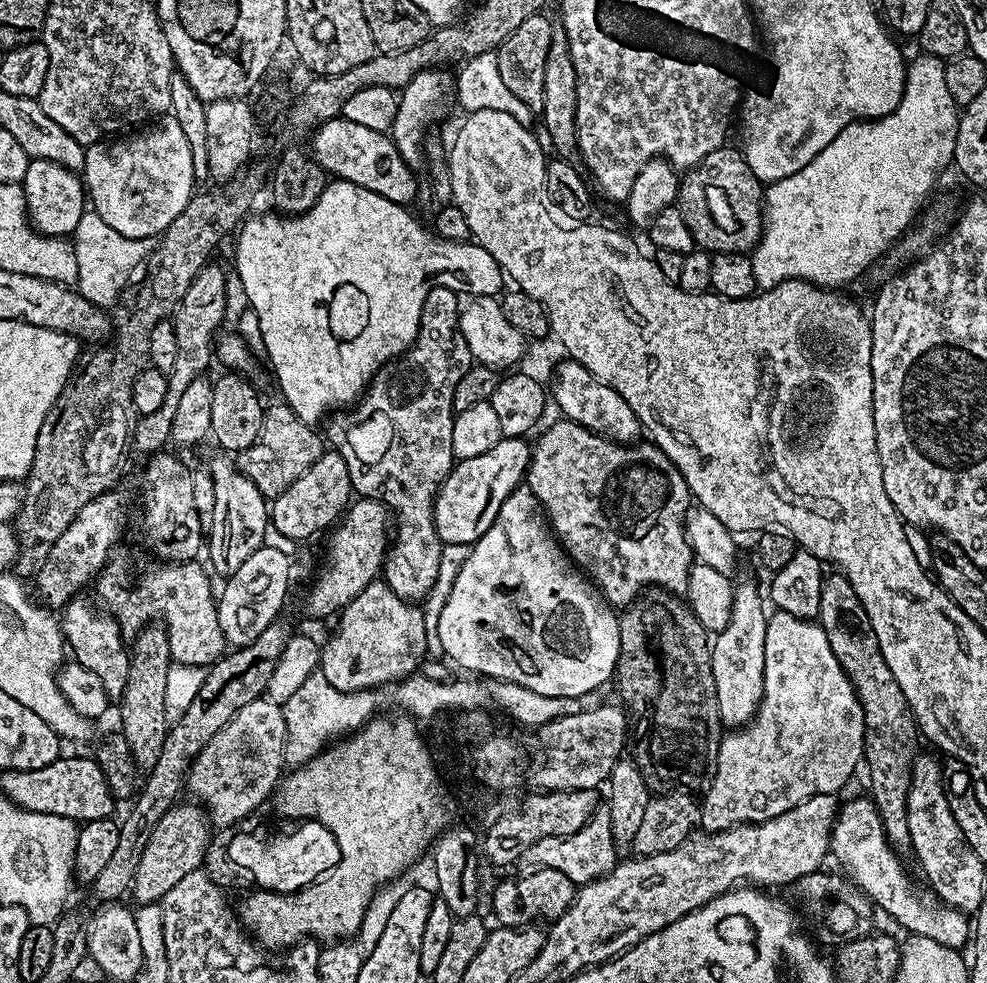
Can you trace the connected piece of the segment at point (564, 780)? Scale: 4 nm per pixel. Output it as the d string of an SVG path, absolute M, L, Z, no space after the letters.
M606 704L582 708L578 713L560 717L537 727L538 746L528 764L528 780L535 789L597 789L606 781L621 757L622 744L628 738L628 718L621 705Z

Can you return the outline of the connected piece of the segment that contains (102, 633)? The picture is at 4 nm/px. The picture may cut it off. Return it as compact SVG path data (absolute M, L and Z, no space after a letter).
M77 598L64 605L58 616L60 630L70 649L71 659L93 672L101 680L109 701L116 702L122 690L126 690L126 677L130 674L130 652L116 621L99 607L92 608L91 602L84 599Z

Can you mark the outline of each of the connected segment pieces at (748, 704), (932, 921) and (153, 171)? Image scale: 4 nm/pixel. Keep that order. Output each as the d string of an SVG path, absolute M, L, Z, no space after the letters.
M744 580L737 583L734 588L734 602L732 603L732 613L728 619L728 625L715 633L711 641L712 649L712 673L714 674L714 686L718 694L718 714L721 725L743 726L751 720L752 715L758 710L762 700L762 690L764 689L764 655L766 654L766 626L768 625L769 613L764 612L766 600L760 597L760 592L751 584Z
M870 798L864 800L848 800L839 805L836 813L836 820L832 823L832 842L830 845L831 855L836 855L836 860L841 864L843 875L852 881L872 900L872 903L882 913L893 916L902 927L905 933L921 936L922 938L934 938L934 942L938 942L947 948L963 949L963 944L970 940L970 920L965 913L960 912L956 908L951 908L949 904L945 904L935 892L927 887L915 888L912 880L908 877L908 872L904 869L901 857L895 848L892 847L890 841L886 838L886 830L882 826L882 818L878 814L876 804Z
M171 114L159 117L143 130L87 145L82 179L87 199L103 222L126 238L147 241L163 234L182 214L196 184L186 133Z

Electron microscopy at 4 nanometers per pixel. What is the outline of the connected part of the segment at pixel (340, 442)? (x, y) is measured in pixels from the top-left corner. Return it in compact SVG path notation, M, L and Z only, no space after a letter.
M431 288L426 294L426 302L422 302L422 318L416 340L407 352L376 372L351 411L337 411L326 420L327 439L346 462L346 470L350 470L353 493L360 498L374 498L382 502L394 517L394 535L384 557L382 580L390 586L390 590L394 590L394 594L409 602L423 602L430 594L438 578L438 564L445 546L434 522L434 506L436 495L454 467L454 386L458 386L458 378L466 375L474 364L466 338L462 338L461 307L462 300L456 297L454 289Z

